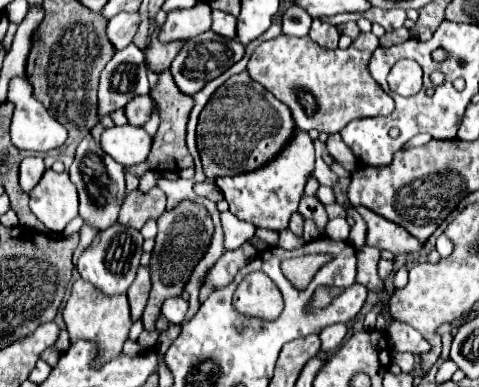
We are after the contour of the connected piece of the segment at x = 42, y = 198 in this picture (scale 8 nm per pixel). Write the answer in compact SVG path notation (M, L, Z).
M46 170L30 192L30 210L50 232L60 234L78 216L78 194L68 172Z

